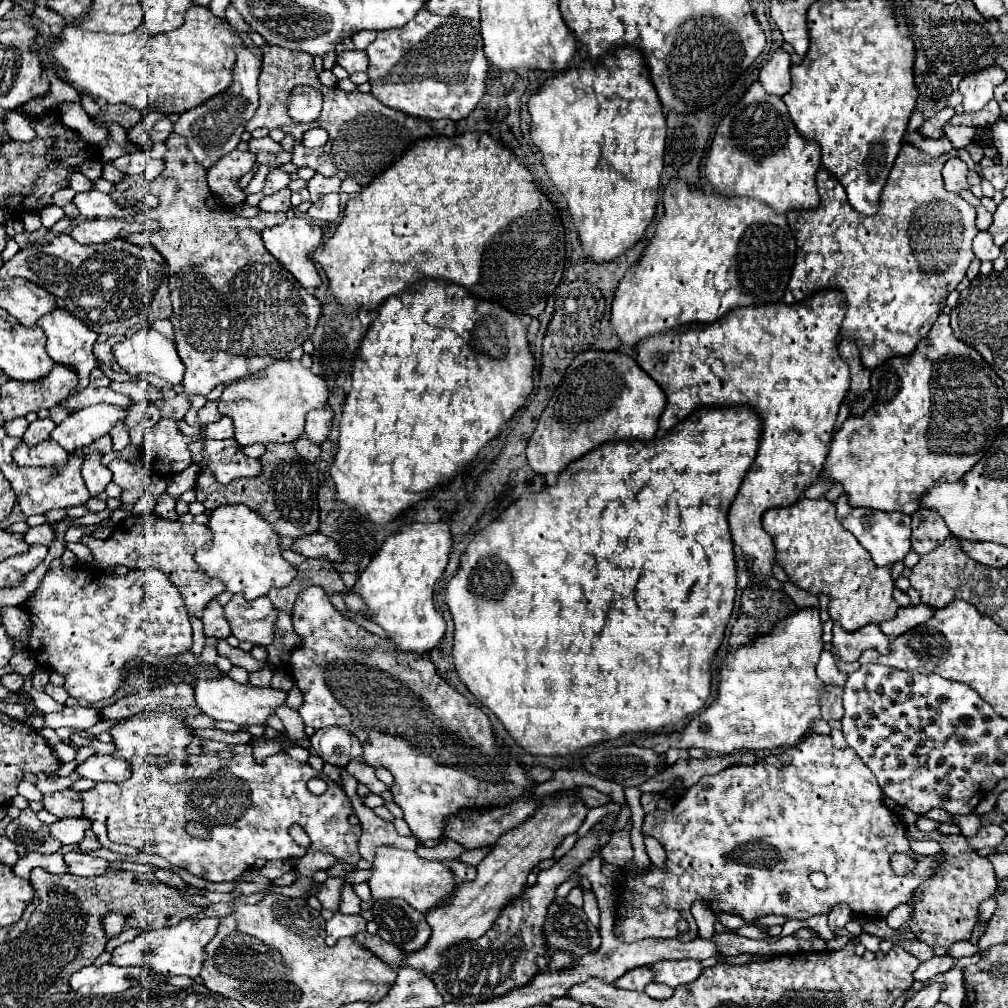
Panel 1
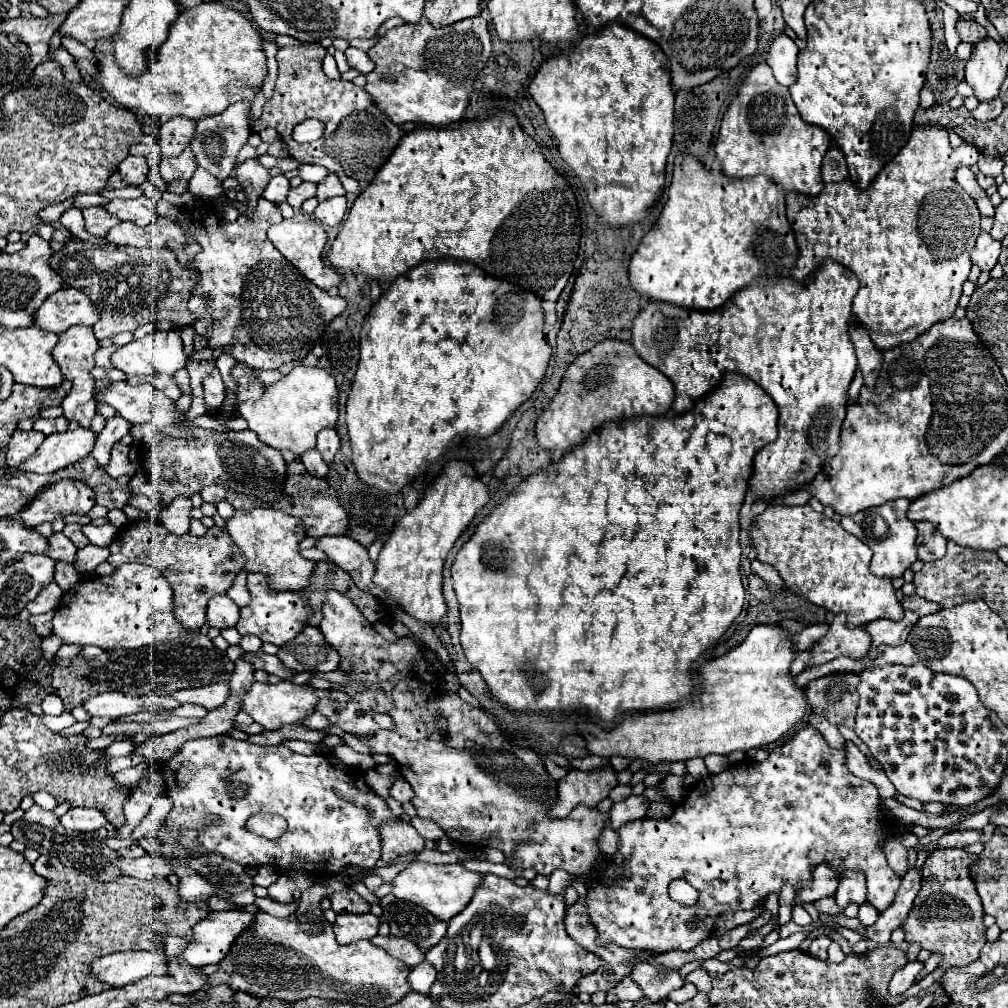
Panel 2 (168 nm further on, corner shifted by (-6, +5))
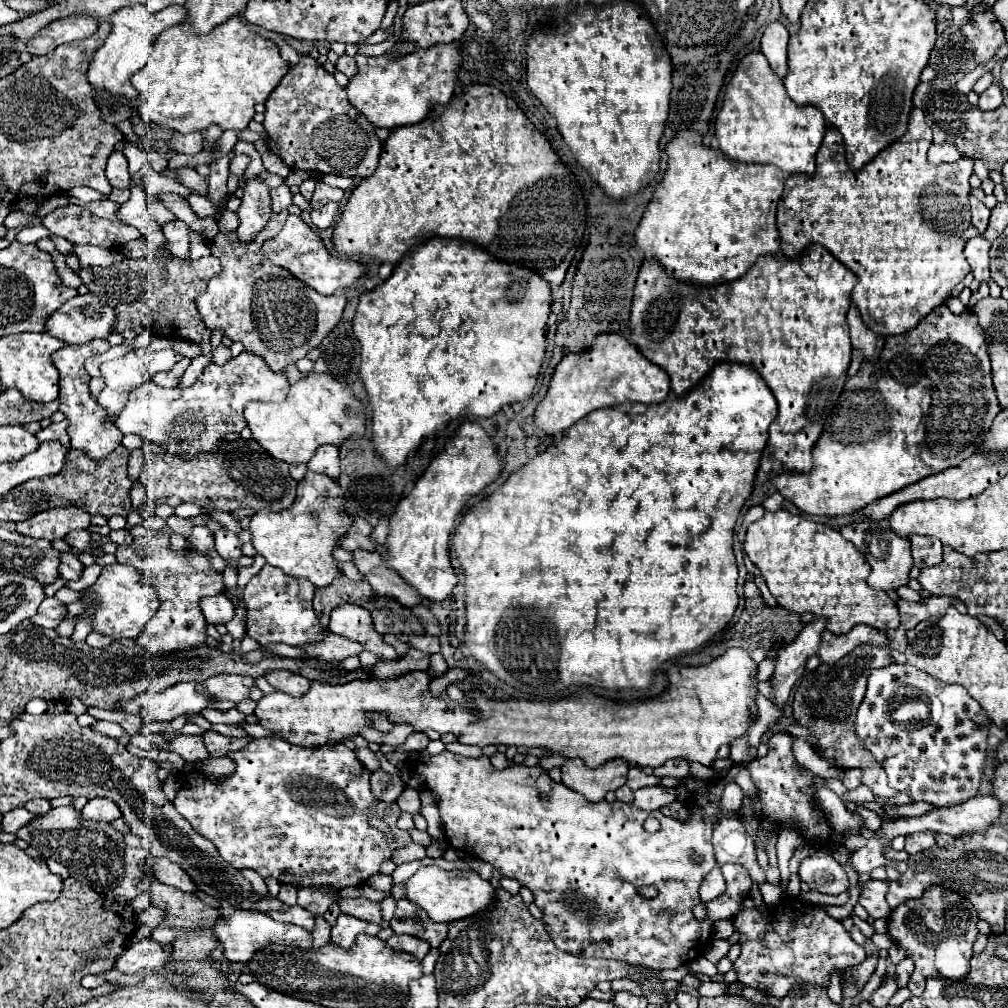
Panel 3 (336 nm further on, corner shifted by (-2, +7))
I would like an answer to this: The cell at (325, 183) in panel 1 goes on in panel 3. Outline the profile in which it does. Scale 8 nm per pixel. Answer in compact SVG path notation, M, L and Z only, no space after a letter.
M320 180L320 182L316 182L316 190L314 190L314 196L312 196L310 204L312 204L312 208L320 208L322 204L326 204L330 200L340 202L342 196L344 196L344 192L340 188L332 188L332 186L328 186Z

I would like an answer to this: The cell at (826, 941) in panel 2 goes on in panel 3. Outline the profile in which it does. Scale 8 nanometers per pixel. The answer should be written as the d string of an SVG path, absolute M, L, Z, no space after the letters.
M832 972L830 977L830 984L827 990L829 998L839 1004L842 1000L842 988L840 985L840 978L838 972Z

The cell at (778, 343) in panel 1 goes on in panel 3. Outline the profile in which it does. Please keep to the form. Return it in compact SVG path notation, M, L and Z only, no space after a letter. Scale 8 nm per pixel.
M818 244L806 248L794 260L782 254L762 256L746 276L730 284L720 284L718 288L690 288L688 284L678 284L670 280L670 276L662 276L662 268L658 268L654 260L646 260L636 280L630 310L632 342L644 358L668 372L676 396L688 394L718 362L738 362L754 368L778 402L778 418L770 424L768 454L788 470L808 474L812 470L812 450L848 378L846 372L853 348L846 312L850 308L854 284L854 272Z

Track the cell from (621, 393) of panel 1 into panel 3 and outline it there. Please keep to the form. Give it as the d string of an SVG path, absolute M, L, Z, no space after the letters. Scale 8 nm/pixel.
M600 334L588 350L562 358L554 370L548 394L534 412L534 422L548 436L556 436L598 408L612 408L624 402L658 404L666 400L668 392L670 380L662 368L646 360L620 334Z

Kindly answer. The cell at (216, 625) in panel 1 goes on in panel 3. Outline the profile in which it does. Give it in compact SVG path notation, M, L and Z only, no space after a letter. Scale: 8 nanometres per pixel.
M224 594L202 598L200 608L208 624L226 624L234 618L234 604Z

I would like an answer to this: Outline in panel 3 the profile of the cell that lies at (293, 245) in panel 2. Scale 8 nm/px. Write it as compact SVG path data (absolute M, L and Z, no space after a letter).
M290 214L286 218L286 224L282 226L282 230L272 238L266 240L262 246L264 254L270 258L272 264L278 264L286 270L290 270L296 278L300 278L302 282L306 282L310 288L314 288L320 294L334 294L340 288L348 288L356 282L356 278L360 278L362 274L362 264L354 262L354 264L344 264L344 260L334 258L328 254L322 238L300 218Z

